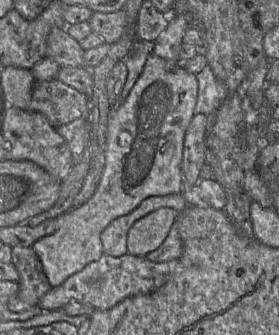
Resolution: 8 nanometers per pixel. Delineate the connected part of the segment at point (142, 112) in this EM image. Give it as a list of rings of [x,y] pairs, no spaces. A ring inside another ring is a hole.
[[[149,54],[143,71],[126,99],[111,108],[104,150],[104,169],[93,196],[84,204],[55,218],[55,231],[37,240],[31,247],[41,261],[45,275],[52,287],[61,285],[68,277],[81,271],[87,264],[104,254],[101,233],[116,218],[129,214],[144,199],[151,196],[182,194],[188,206],[212,207],[224,210],[226,195],[216,180],[202,180],[194,186],[184,184],[182,154],[185,132],[194,116],[198,82],[196,75],[177,66],[168,69],[164,59]]]

